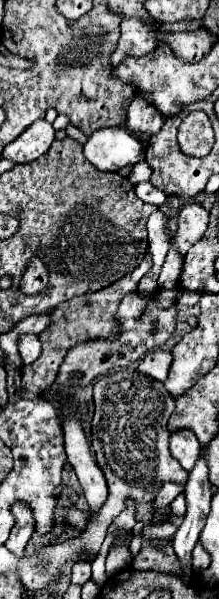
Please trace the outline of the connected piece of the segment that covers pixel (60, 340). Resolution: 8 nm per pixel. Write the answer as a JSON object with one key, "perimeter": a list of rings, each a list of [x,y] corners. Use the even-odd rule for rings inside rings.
{"perimeter":[[[146,253],[146,259],[130,275],[118,279],[116,283],[112,283],[110,287],[104,287],[102,291],[96,291],[90,295],[80,295],[66,303],[60,303],[52,311],[52,325],[44,333],[40,333],[42,355],[38,357],[38,361],[24,367],[24,371],[22,371],[22,397],[24,399],[36,399],[36,397],[40,397],[40,393],[44,393],[48,387],[54,385],[54,379],[58,377],[58,367],[62,365],[62,359],[66,357],[66,351],[70,351],[70,347],[84,343],[86,339],[116,339],[118,337],[118,331],[122,331],[122,327],[118,327],[118,317],[116,317],[118,303],[128,293],[136,291],[138,281],[142,279],[144,273],[148,273],[148,269],[151,267],[151,254]]]}

